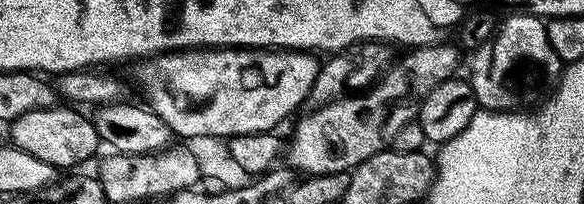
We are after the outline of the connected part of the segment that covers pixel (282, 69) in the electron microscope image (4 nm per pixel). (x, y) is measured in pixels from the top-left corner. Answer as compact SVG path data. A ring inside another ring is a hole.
M192 48L156 54L140 61L135 70L135 82L143 93L142 101L154 114L169 124L172 135L183 140L195 136L211 136L230 140L246 134L266 134L274 131L302 102L311 96L313 80L321 65L314 53L282 48Z

